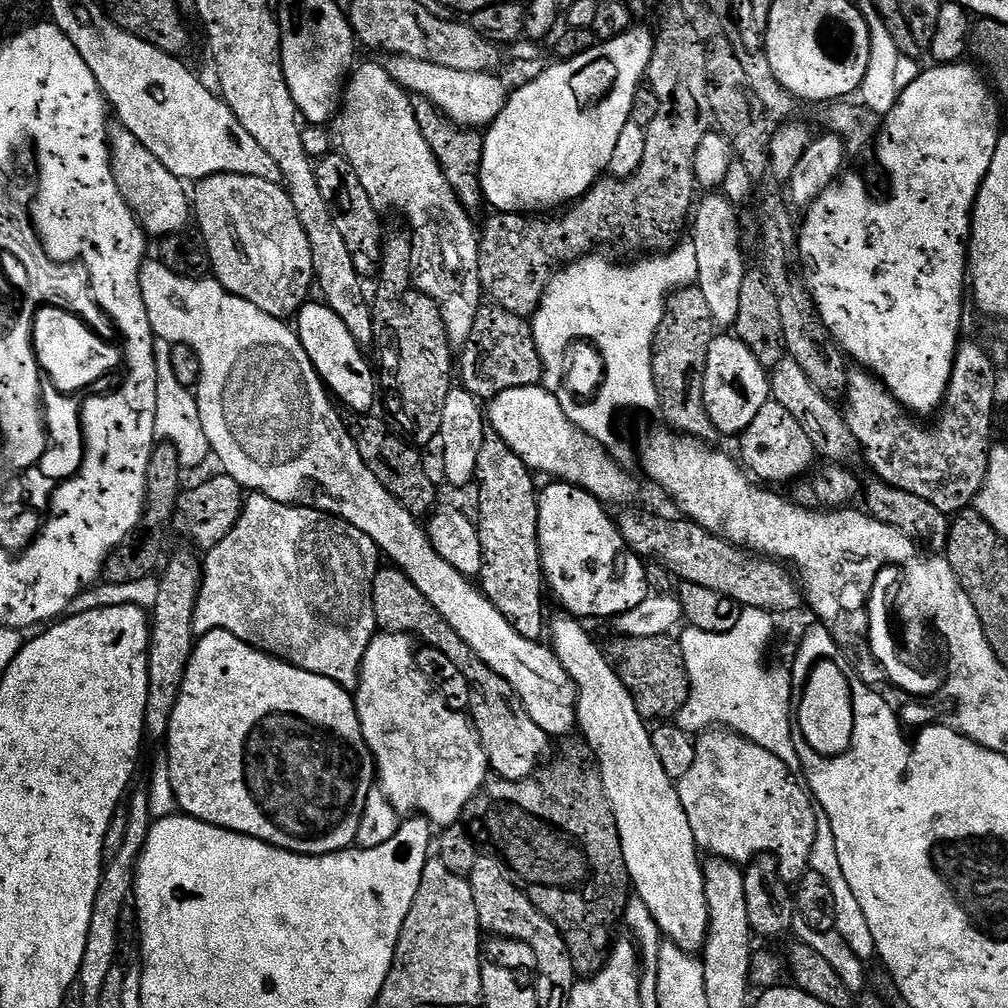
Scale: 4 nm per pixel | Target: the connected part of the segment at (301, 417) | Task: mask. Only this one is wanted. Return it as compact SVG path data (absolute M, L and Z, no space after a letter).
M145 259L144 265L140 268L140 289L142 290L142 302L146 302L146 318L150 318L152 334L156 339L165 340L173 345L185 344L194 350L194 354L198 354L200 381L196 383L194 389L194 395L198 402L198 414L202 418L202 426L206 430L206 438L212 447L211 455L215 459L216 456L220 459L220 464L224 467L221 469L223 469L226 475L237 480L240 487L249 493L269 496L270 498L274 498L274 502L298 504L301 508L316 508L320 512L331 512L332 515L338 516L340 519L350 522L354 526L358 526L358 530L362 530L362 534L370 537L376 543L376 547L380 549L381 553L387 559L389 556L392 559L389 561L395 567L399 568L400 571L407 574L410 582L414 582L414 586L418 586L418 590L422 590L422 594L426 594L426 598L434 606L434 610L438 610L438 614L442 614L442 618L446 618L446 622L450 622L450 626L454 626L454 630L460 635L462 640L490 666L490 670L494 670L503 680L510 682L510 686L518 694L522 706L526 706L526 714L530 714L530 718L534 718L534 722L538 722L538 726L542 726L542 730L549 738L568 736L572 731L575 733L578 728L578 719L576 717L576 697L578 693L576 691L576 684L562 666L560 659L558 659L555 652L552 651L547 643L538 640L527 640L518 635L514 630L514 626L510 626L510 622L506 622L506 618L502 618L502 614L498 614L496 607L484 597L479 587L469 577L462 575L458 570L454 570L454 566L450 566L450 562L446 562L446 558L442 558L436 553L434 546L428 540L428 533L422 527L421 521L417 517L411 516L389 494L386 486L382 486L382 482L378 482L378 478L374 478L374 474L366 466L362 454L358 454L356 445L352 442L352 435L348 433L348 425L345 417L343 415L340 417L336 413L337 405L334 403L333 397L330 395L324 381L316 373L316 367L310 362L310 358L302 346L299 335L291 327L288 329L284 325L287 323L281 317L266 314L262 310L258 310L258 306L253 306L252 303L246 302L246 298L238 298L234 294L227 292L215 278L189 278L187 276L179 276L171 272L164 265L163 259L152 259Z

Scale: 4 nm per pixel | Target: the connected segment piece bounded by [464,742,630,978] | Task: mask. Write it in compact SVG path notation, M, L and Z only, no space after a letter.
M579 743L570 745L561 754L560 761L557 764L550 765L551 763L549 763L547 766L541 767L531 780L502 780L499 778L485 780L478 795L464 807L464 816L466 820L472 823L470 832L475 843L481 849L491 850L499 859L503 860L504 867L508 869L516 883L520 885L520 888L526 894L526 898L530 898L530 902L534 902L534 906L539 912L546 918L550 918L550 922L554 922L554 926L558 926L558 930L564 936L566 946L570 950L570 958L574 962L577 977L587 978L601 972L604 969L605 962L608 961L608 954L614 943L614 935L612 936L612 932L608 928L614 927L616 923L618 925L621 923L630 899L630 881L626 870L626 858L622 854L622 842L618 834L614 810L608 801L608 795L602 782L602 774L593 757L592 749L588 747L587 743Z

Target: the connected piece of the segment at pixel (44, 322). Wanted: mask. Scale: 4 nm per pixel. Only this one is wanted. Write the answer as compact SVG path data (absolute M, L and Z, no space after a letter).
M45 306L37 309L33 320L33 343L41 369L49 375L59 391L73 395L92 385L116 366L121 365L121 357L115 348L96 336L81 317L61 308Z

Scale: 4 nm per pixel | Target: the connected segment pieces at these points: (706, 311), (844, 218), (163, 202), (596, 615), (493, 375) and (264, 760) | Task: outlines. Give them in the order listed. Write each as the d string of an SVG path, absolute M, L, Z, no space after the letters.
M695 286L677 288L664 306L664 317L652 347L652 369L660 399L659 411L664 412L663 423L674 432L695 436L705 442L711 441L711 436L714 436L710 414L704 405L706 354L710 354L713 335L710 305L706 303L702 290Z
M968 62L936 64L931 67L926 69L917 80L910 81L908 85L905 83L899 89L896 105L887 116L883 117L882 127L874 144L876 160L884 167L884 172L888 175L889 182L892 183L892 193L889 194L888 200L875 200L868 193L862 177L844 174L822 193L819 200L807 205L805 212L808 213L805 214L804 220L802 216L802 223L798 228L798 251L804 282L808 285L810 294L814 298L816 313L826 326L828 335L835 340L836 345L840 347L840 351L849 361L857 360L860 363L857 365L861 369L867 370L881 384L888 387L890 395L903 408L920 418L928 418L924 417L928 415L931 417L943 405L948 395L948 387L952 381L956 361L956 350L962 343L960 327L964 324L964 292L966 296L966 277L970 272L972 210L976 207L980 187L990 170L990 162L994 162L994 150L1002 135L1002 129L1000 129L1002 108L989 81L983 75L980 77L968 65Z
M119 122L109 127L108 147L112 150L112 169L118 190L132 207L132 213L145 233L152 238L183 233L184 227L190 224L190 192L184 189L187 188L185 181L170 174L170 170L166 170L166 166L162 166L162 162L158 162L158 158L154 158L154 154L150 154L150 150L146 150L146 146Z
M548 482L548 485L539 489L538 495L538 542L540 543L540 564L544 567L544 583L547 591L561 604L563 611L573 618L585 618L584 616L593 616L594 619L600 620L603 616L612 616L611 618L619 618L622 613L634 610L634 606L638 606L650 594L650 581L646 571L645 561L635 556L630 550L630 546L626 546L626 542L622 538L620 529L616 526L616 521L610 515L609 509L605 507L601 501L595 496L590 495L584 488L579 488L577 484L569 484L567 482Z
M484 306L474 324L472 336L462 350L464 358L458 362L458 376L462 386L481 402L491 402L502 390L518 386L534 386L544 378L542 358L534 342L532 325L518 314L495 306Z
M211 632L197 639L190 662L186 666L186 674L178 694L178 702L174 706L174 714L170 718L166 737L166 745L168 744L166 759L170 770L170 782L174 782L174 794L179 811L185 816L192 816L196 820L237 832L243 836L258 838L262 842L273 844L275 848L284 848L300 856L325 856L331 852L343 852L344 849L353 847L356 844L358 822L362 822L362 810L366 810L366 798L377 779L376 763L372 761L372 751L368 748L360 719L356 713L353 693L349 689L338 686L338 682L330 682L330 678L310 674L306 670L288 664L285 660L277 660L274 656L261 655L259 657L260 716L212 716L216 704L222 703L223 700L236 700L240 696L240 691L248 692L252 688L251 666L244 664L239 668L238 665L232 664L235 656L248 660L254 656L254 650L250 645L239 643L225 633Z

